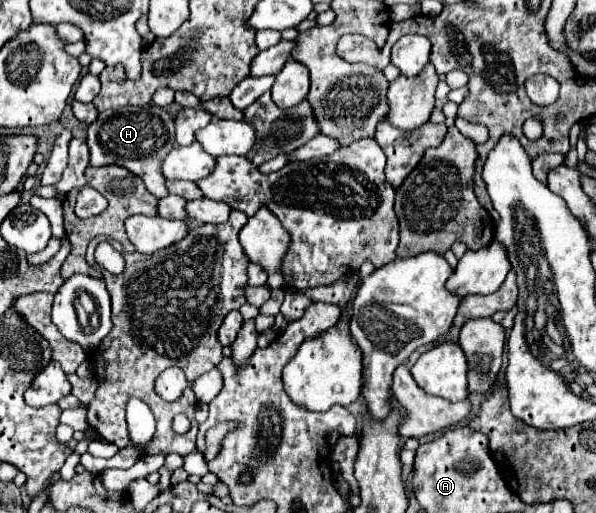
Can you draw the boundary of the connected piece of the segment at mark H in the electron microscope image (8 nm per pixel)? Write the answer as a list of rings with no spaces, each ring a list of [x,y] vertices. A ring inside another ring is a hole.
[[[151,104],[151,106],[143,106],[143,108],[125,106],[125,108],[117,108],[117,110],[105,110],[97,116],[97,120],[93,124],[87,126],[87,144],[89,144],[89,150],[91,150],[91,166],[93,168],[113,166],[113,164],[123,166],[129,172],[137,174],[145,182],[145,188],[153,196],[163,198],[163,196],[169,194],[165,190],[165,178],[161,174],[161,162],[165,160],[165,154],[169,154],[169,150],[173,150],[175,142],[173,142],[173,118],[165,108],[159,108],[159,106]]]

